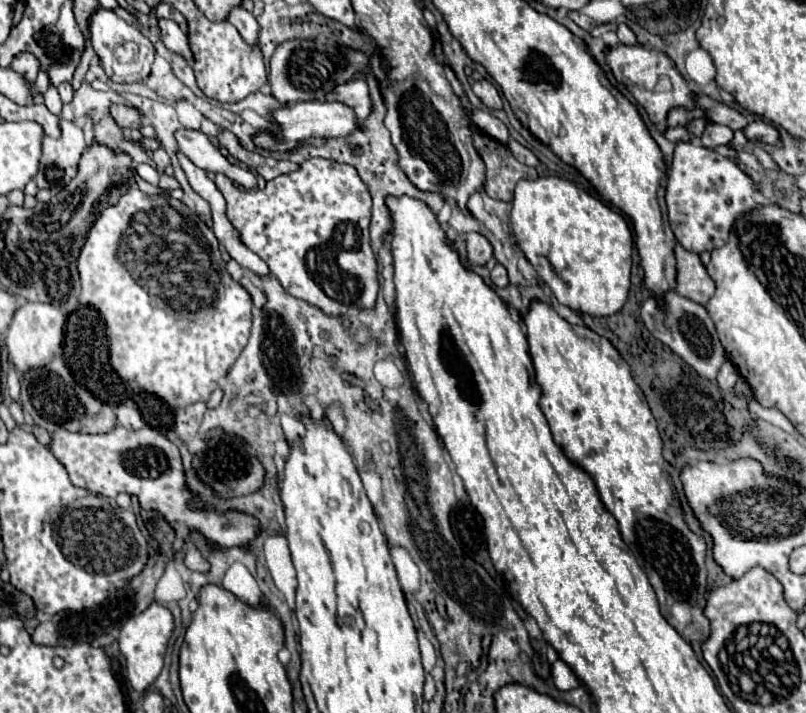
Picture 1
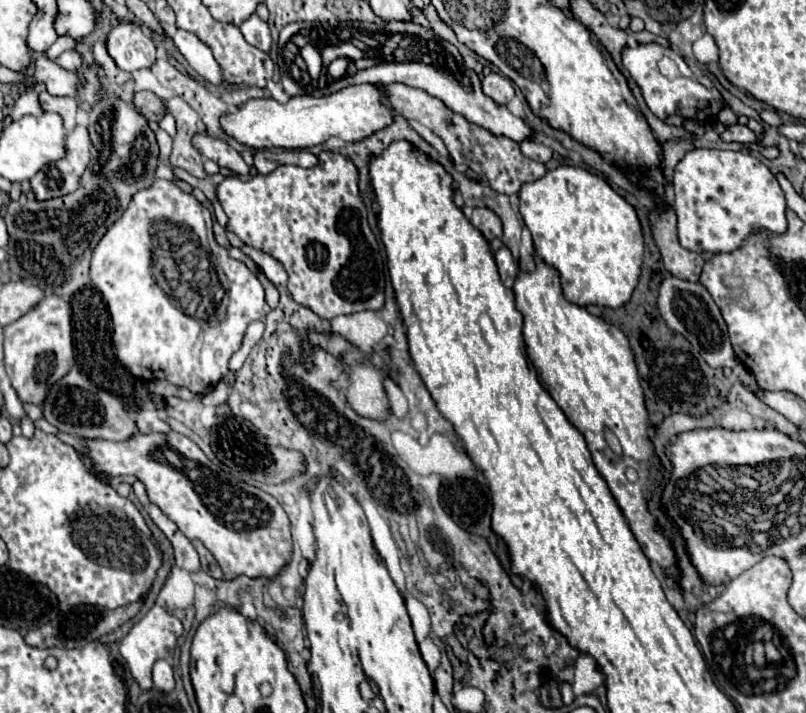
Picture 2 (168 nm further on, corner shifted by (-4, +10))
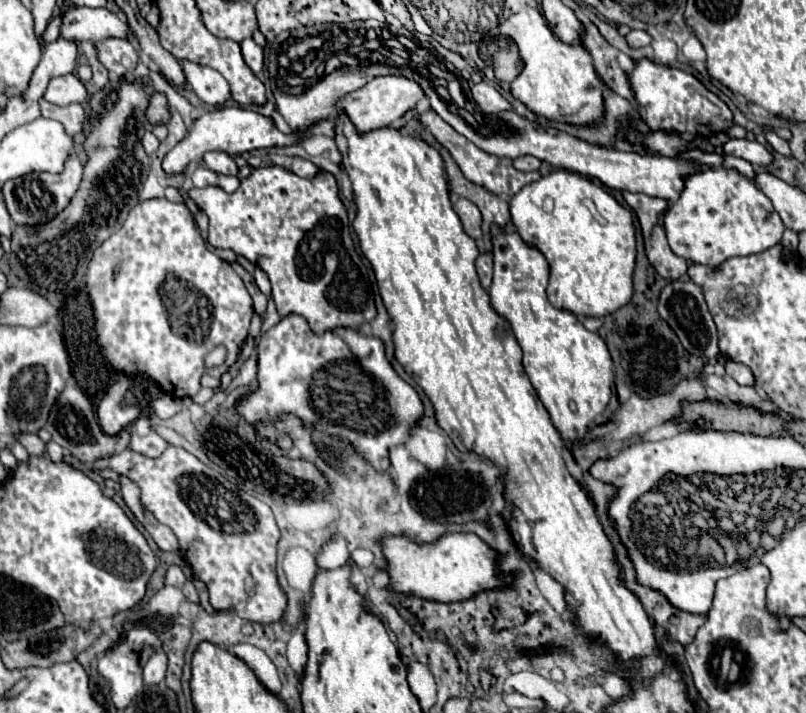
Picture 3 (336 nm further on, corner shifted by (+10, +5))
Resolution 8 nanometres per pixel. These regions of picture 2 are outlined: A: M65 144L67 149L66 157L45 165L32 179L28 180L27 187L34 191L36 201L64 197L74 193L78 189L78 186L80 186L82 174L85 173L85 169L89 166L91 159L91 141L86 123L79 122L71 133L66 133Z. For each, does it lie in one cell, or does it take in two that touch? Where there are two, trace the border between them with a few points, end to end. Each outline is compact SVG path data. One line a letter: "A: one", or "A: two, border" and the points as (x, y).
A: one

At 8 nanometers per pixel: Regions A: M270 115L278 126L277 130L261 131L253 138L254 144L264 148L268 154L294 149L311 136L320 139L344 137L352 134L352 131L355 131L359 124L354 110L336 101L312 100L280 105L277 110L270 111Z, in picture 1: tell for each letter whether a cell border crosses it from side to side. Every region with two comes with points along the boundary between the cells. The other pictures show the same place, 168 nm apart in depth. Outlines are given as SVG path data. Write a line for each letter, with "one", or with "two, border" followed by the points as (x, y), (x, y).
A: one

